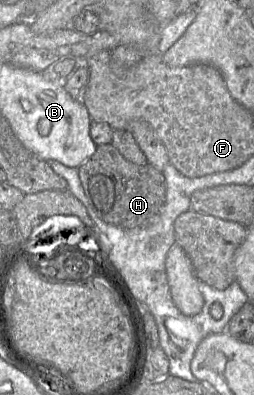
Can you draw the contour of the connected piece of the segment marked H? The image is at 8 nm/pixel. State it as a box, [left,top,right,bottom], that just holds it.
[78,145,166,229]

